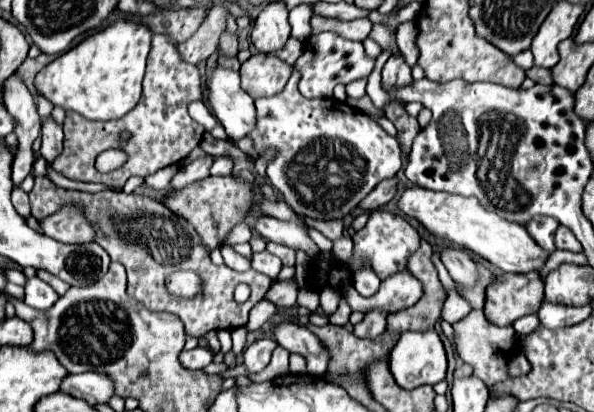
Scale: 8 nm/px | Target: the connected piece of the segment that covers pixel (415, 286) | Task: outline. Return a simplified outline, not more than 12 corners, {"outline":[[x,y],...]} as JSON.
{"outline":[[396,273],[372,297],[348,287],[354,311],[380,309],[386,315],[412,307],[422,297],[416,277]]}

